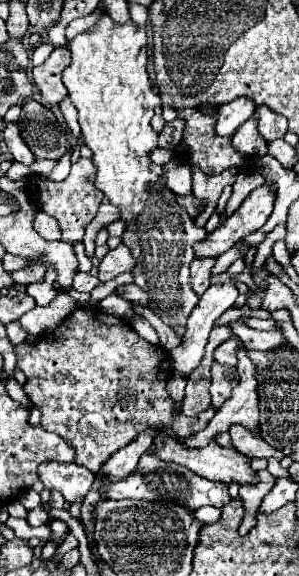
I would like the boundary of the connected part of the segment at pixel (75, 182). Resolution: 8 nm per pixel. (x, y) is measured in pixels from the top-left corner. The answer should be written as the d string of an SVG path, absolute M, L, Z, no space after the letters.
M79 158L71 166L71 174L61 182L53 182L47 176L33 176L31 178L31 198L35 202L35 208L47 212L49 216L53 216L59 222L61 240L65 240L67 244L83 242L85 228L95 218L97 208L103 200L103 192L93 186L93 180L95 180L95 166L89 158Z

